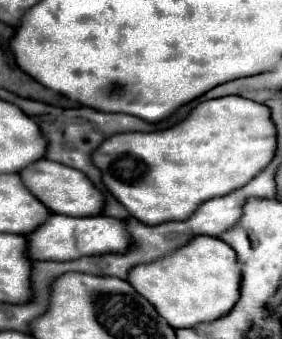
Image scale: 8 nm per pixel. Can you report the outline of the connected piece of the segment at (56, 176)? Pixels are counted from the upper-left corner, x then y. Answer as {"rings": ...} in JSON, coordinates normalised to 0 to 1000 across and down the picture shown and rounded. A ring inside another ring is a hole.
{"rings":[[[149,469],[149,475],[92,493],[92,504],[78,504],[78,534],[191,628],[220,628],[220,634],[248,634],[248,640],[326,640],[326,634],[355,634],[376,605],[362,563],[291,504],[234,493],[234,487],[177,475],[177,469]]]}

